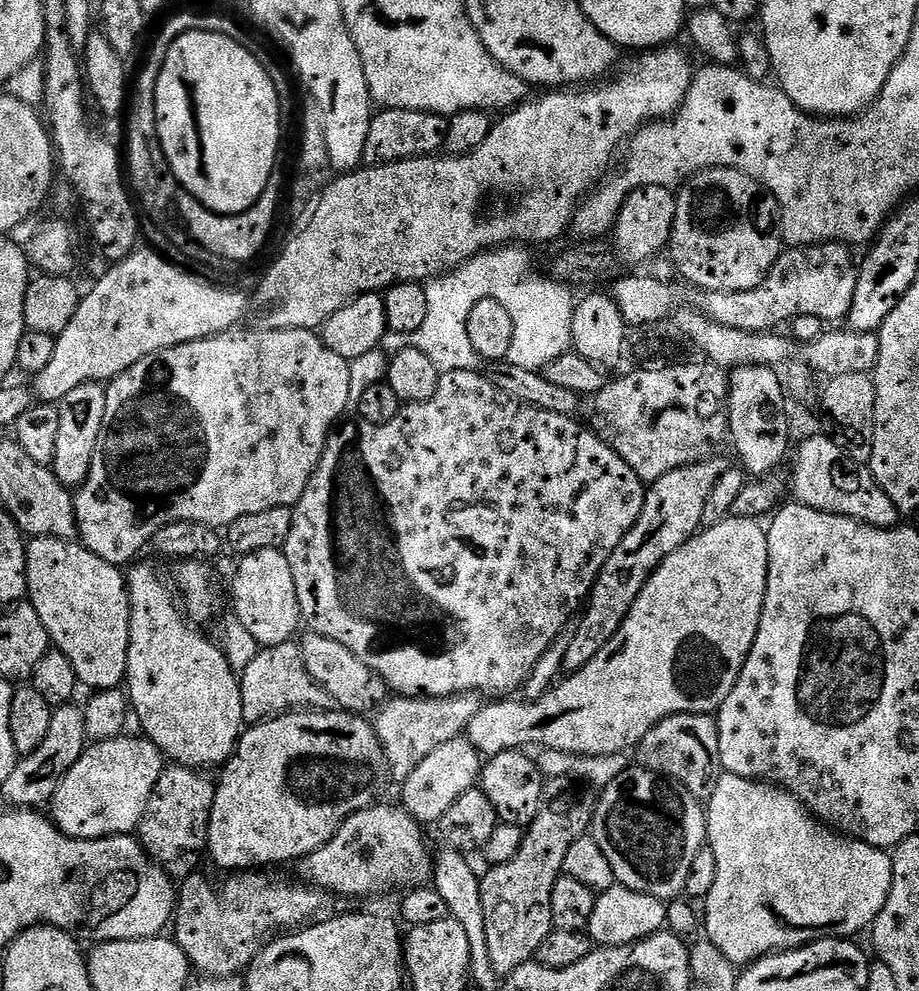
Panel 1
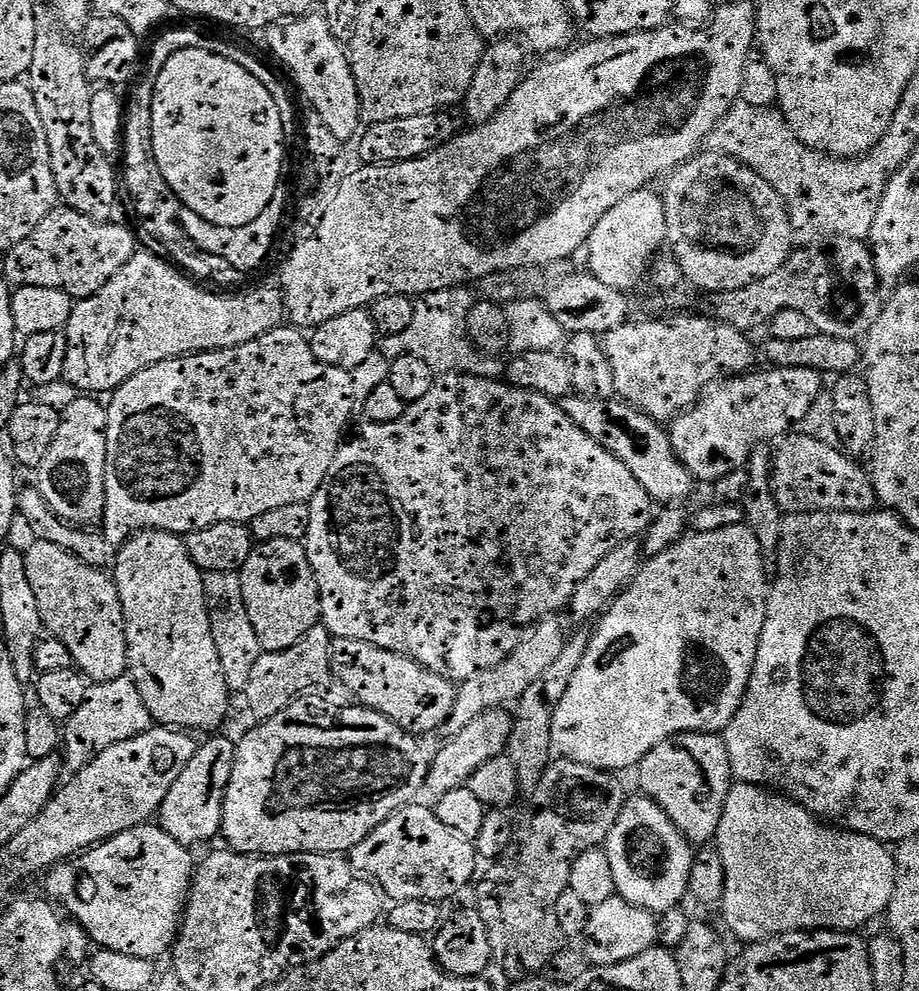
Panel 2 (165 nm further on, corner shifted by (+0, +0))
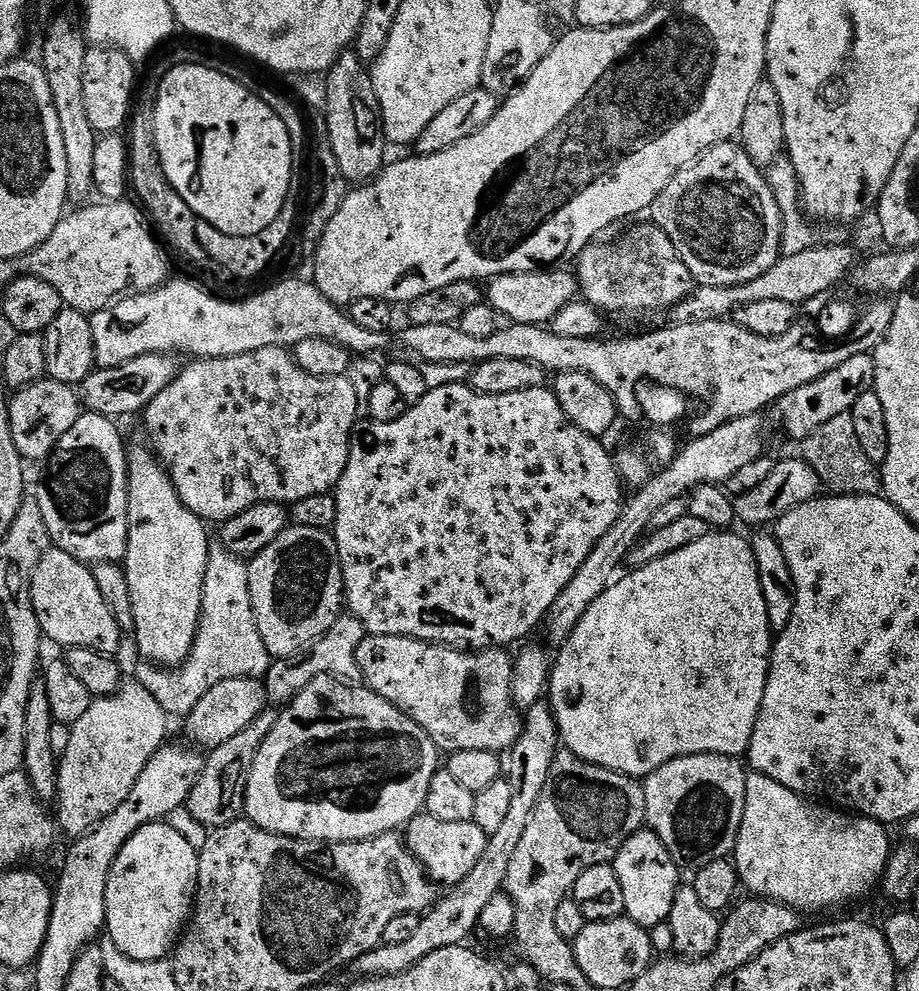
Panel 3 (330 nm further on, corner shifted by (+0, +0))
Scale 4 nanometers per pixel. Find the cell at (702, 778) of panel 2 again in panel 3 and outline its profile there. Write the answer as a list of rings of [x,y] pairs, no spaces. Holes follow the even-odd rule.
[[[679,756],[663,764],[642,783],[646,794],[646,824],[664,844],[668,859],[677,869],[685,868],[695,874],[712,862],[729,859],[735,853],[742,814],[746,810],[746,782],[748,776],[739,768],[735,759],[726,756]]]

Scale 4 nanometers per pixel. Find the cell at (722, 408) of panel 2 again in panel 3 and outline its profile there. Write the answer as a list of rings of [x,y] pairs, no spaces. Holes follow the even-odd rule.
[[[857,354],[842,362],[830,374],[810,382],[810,386],[802,386],[778,401],[780,416],[784,419],[784,428],[796,439],[803,442],[810,432],[818,426],[830,422],[832,418],[847,416],[852,407],[862,398],[862,394],[873,391],[876,387],[876,361],[871,355]]]

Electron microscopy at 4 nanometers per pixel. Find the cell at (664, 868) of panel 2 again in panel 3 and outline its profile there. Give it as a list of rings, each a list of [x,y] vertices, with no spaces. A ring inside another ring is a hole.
[[[641,830],[629,836],[620,847],[614,867],[618,874],[618,886],[622,888],[624,899],[624,916],[639,928],[655,930],[667,921],[672,909],[672,897],[678,891],[676,884],[677,869],[668,859],[664,844],[650,830]]]

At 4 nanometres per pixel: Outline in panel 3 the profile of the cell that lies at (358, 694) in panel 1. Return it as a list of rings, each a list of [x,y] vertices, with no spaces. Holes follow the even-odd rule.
[[[365,635],[362,646],[358,646],[358,666],[362,670],[362,678],[364,684],[374,694],[378,694],[382,698],[386,698],[386,702],[390,702],[398,710],[405,712],[412,721],[418,726],[422,726],[422,730],[426,730],[426,734],[436,747],[444,754],[459,754],[461,752],[494,752],[497,754],[507,753],[520,740],[522,731],[522,716],[520,720],[520,712],[516,709],[516,704],[512,701],[512,688],[514,689],[514,660],[510,655],[507,656],[505,649],[500,646],[493,646],[483,650],[461,650],[455,646],[445,646],[443,644],[429,644],[426,640],[415,640],[409,636],[373,636]]]

